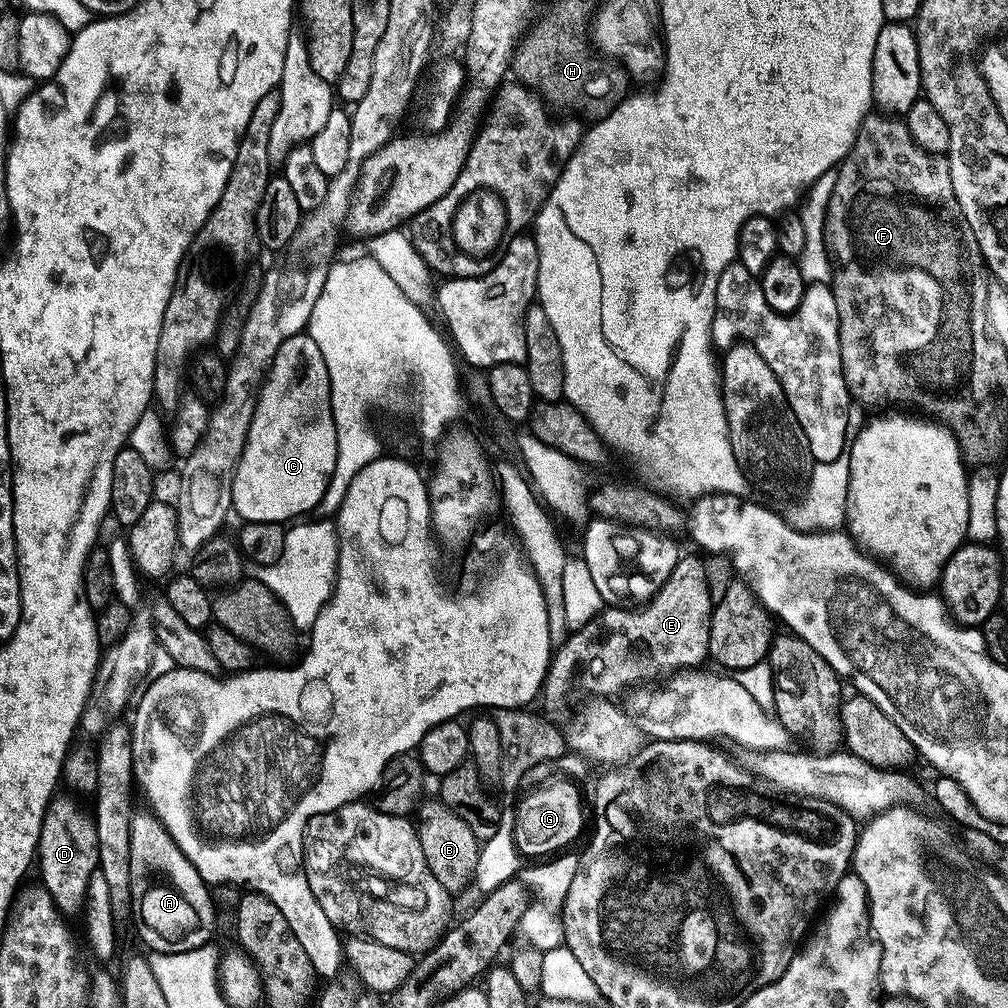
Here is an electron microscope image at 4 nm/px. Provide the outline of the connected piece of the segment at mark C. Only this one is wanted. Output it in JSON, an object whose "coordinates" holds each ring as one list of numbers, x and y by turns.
{"coordinates":[[307,334,286,338,286,342,278,346,278,354,274,354,274,362,268,367,268,376,260,388,254,418,250,422,246,446,236,467,232,487,235,515,240,515,244,522,284,524,315,513,318,502,322,502,322,494,326,494,337,458,338,438,330,406,330,378,326,374,322,350,318,350,314,338]]}

